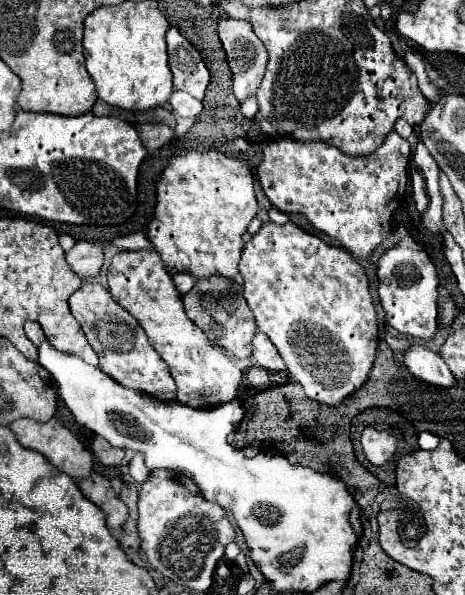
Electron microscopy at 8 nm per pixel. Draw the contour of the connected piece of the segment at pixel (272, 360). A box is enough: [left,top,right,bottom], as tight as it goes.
[253,331,285,371]

